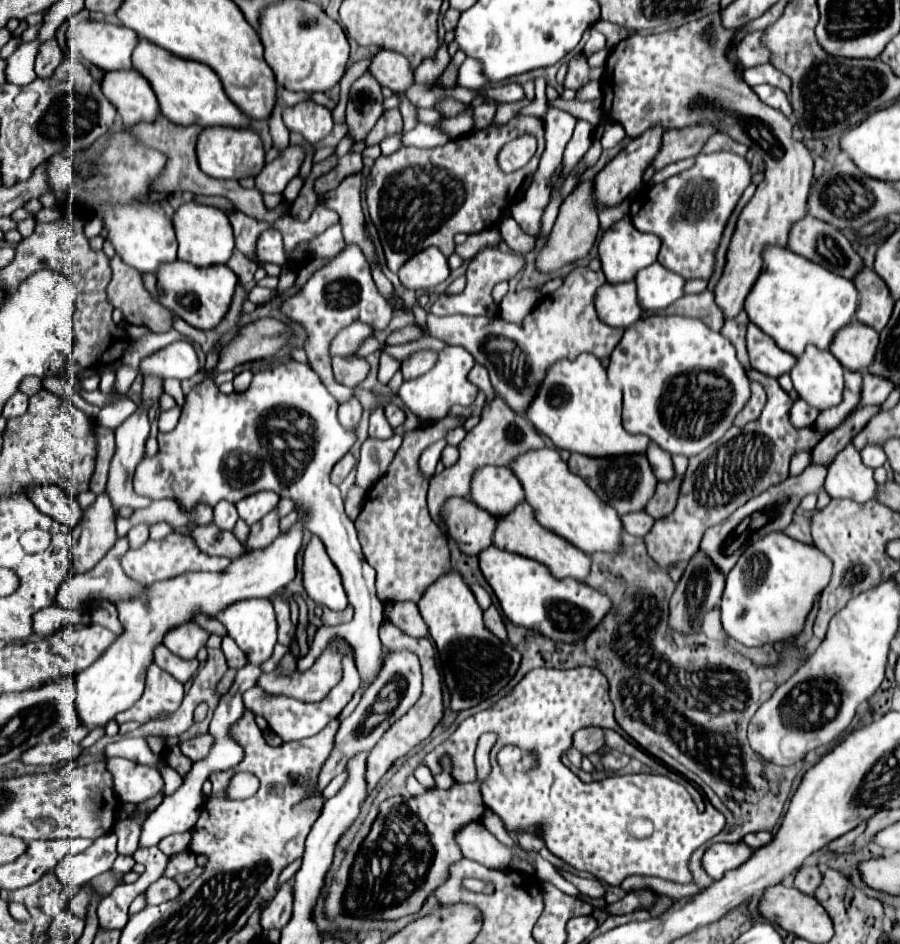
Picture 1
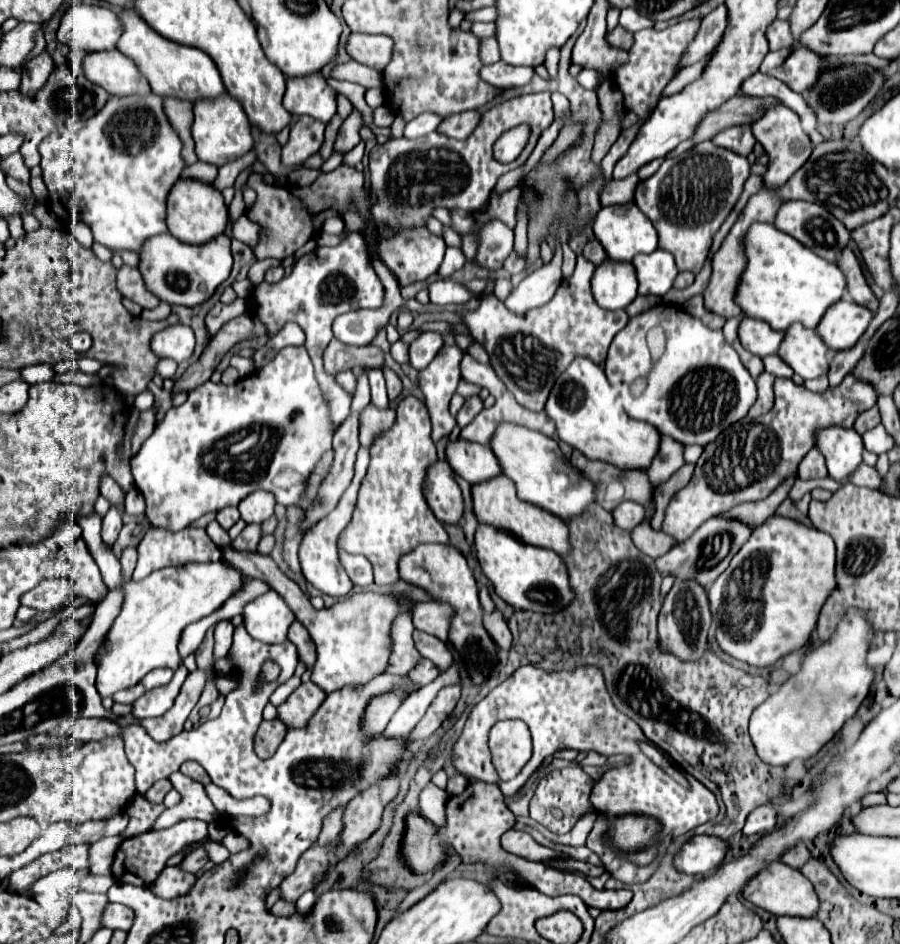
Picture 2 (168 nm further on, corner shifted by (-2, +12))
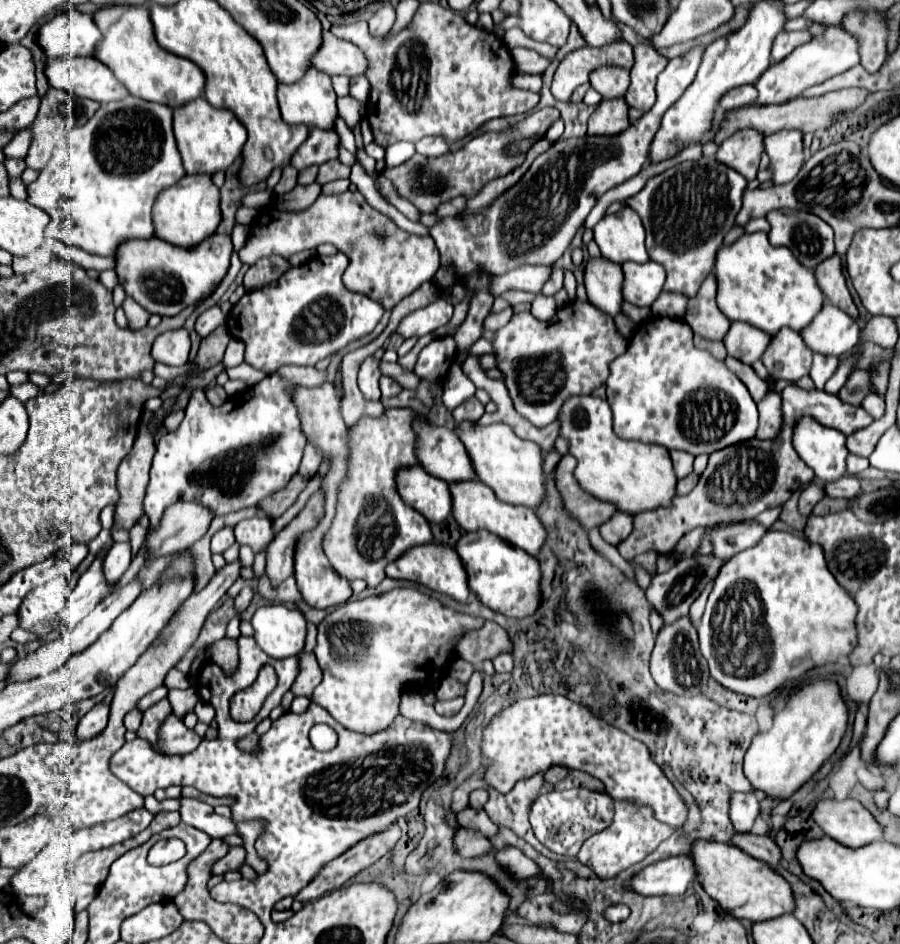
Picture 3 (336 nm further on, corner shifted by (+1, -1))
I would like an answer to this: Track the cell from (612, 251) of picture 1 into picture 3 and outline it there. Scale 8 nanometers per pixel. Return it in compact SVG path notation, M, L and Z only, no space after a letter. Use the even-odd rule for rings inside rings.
M629 206L617 214L603 216L593 228L593 234L601 248L601 256L611 262L623 264L633 260L643 264L649 260L645 250L645 228L637 212L633 212Z

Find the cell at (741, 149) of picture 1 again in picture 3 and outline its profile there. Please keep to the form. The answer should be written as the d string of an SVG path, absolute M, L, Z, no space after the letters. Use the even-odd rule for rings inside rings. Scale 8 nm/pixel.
M741 128L721 144L717 160L743 174L747 180L755 180L763 150L763 134L755 128Z

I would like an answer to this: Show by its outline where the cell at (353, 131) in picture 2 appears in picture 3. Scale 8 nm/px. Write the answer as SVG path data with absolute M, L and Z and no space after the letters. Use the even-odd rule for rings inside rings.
M331 160L331 162L325 162L319 166L319 174L317 174L317 184L327 184L331 180L337 180L337 178L349 178L351 174L351 168L341 164L339 160Z

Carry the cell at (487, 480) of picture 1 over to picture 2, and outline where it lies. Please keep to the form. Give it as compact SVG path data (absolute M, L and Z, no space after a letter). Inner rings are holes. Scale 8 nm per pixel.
M458 439L446 447L446 455L452 469L456 469L458 475L470 485L478 485L502 475L502 467L490 447L464 443L464 439Z

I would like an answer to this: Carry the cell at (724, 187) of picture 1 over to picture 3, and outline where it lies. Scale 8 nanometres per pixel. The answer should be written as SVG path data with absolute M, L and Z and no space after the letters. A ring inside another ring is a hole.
M701 158L699 162L681 162L649 178L639 194L627 198L627 206L641 216L647 230L649 258L667 272L665 292L679 292L687 298L697 294L701 282L713 270L715 254L725 234L735 224L745 186L745 176L733 168L711 158Z

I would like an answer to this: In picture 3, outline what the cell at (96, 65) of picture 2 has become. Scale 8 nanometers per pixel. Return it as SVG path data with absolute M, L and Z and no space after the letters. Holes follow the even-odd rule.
M61 56L61 58L47 58L45 62L45 76L47 82L57 88L57 90L65 90L71 96L79 96L79 98L89 98L95 102L111 102L111 100L121 100L125 98L129 92L127 88L115 80L115 76L109 72L109 68L105 68L105 64L101 64L97 58L87 56L87 58L69 58L69 56Z

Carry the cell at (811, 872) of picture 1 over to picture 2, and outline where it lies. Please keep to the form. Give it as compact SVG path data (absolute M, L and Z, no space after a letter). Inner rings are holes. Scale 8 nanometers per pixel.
M802 845L802 847L792 847L792 851L788 851L788 855L784 855L782 863L794 867L794 869L802 869L810 859L810 851Z

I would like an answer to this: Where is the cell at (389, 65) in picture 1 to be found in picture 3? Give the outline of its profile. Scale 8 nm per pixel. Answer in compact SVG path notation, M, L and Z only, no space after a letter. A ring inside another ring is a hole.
M329 30L323 32L323 40L319 50L313 54L311 64L321 70L327 72L329 76L335 74L343 74L343 76L359 76L365 72L367 68L367 60L365 54L361 50L355 48L355 44L335 38Z

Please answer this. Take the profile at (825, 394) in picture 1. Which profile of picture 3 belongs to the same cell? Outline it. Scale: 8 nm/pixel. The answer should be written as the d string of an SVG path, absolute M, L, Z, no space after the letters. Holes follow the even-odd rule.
M781 328L775 336L771 336L769 346L765 348L761 360L775 380L797 382L811 370L813 352L805 346L799 332L791 328Z

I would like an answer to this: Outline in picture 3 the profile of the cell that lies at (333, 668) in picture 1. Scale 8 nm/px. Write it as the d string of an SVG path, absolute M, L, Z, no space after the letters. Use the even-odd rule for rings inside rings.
M393 588L377 596L347 602L327 614L319 624L315 656L323 670L323 682L315 688L313 702L321 704L339 724L353 732L381 732L399 716L401 694L407 690L433 690L437 680L447 676L451 662L457 658L455 646L459 640L483 624L483 618L445 608L439 600L415 588Z

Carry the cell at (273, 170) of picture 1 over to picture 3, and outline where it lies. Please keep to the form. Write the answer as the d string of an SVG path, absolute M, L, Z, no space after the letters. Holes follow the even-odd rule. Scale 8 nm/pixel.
M313 128L309 138L299 146L295 152L291 166L297 170L309 168L313 164L323 164L327 160L337 160L339 158L339 136L335 130L321 130Z

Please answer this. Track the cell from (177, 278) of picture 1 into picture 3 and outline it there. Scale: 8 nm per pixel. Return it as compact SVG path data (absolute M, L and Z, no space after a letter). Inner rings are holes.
M219 232L193 248L179 248L161 238L131 238L123 240L115 250L115 272L125 294L149 314L177 316L181 308L195 304L223 280L231 252L231 236Z

